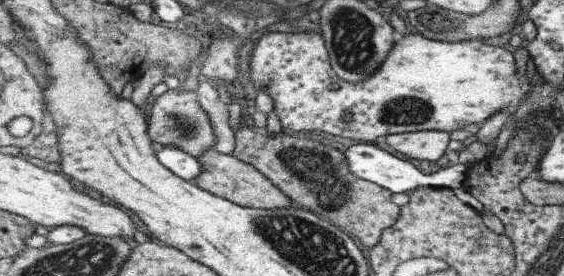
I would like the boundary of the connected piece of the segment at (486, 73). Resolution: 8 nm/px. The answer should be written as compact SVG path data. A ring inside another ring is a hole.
M272 32L262 36L258 43L254 43L252 53L250 53L250 81L256 90L266 91L272 99L273 108L280 119L280 125L283 127L283 131L297 132L308 134L313 129L328 132L332 135L339 135L350 139L363 139L365 142L374 141L378 137L390 136L394 134L412 133L418 131L432 131L432 129L438 129L438 131L458 131L458 129L466 129L468 125L472 123L480 123L480 126L486 123L496 113L507 113L508 115L518 114L518 120L510 120L510 122L519 122L523 119L523 112L518 111L518 107L522 107L522 101L526 99L526 95L530 93L532 89L532 80L528 76L528 71L523 75L518 75L516 71L516 57L512 51L504 49L504 47L486 45L480 40L464 40L457 42L441 42L432 41L432 39L426 39L422 35L408 35L404 34L400 41L396 42L392 53L388 55L388 59L378 73L374 73L372 77L368 77L366 81L362 83L350 83L344 78L340 77L334 67L331 65L331 59L329 58L329 51L325 46L325 39L323 34L314 32L298 32L298 33L283 33ZM349 112L351 118L349 121L344 121L344 113Z

